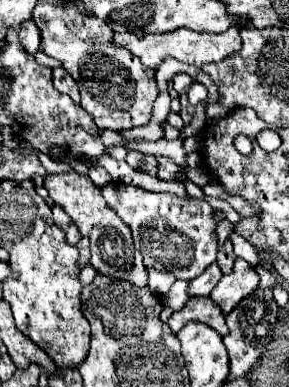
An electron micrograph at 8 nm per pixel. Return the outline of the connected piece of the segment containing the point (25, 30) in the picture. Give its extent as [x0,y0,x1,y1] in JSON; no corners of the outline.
[20,20,40,54]

